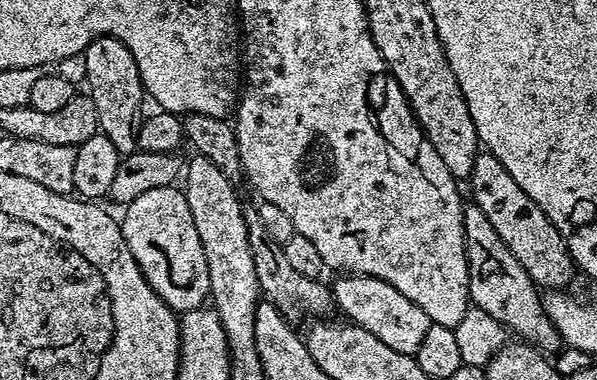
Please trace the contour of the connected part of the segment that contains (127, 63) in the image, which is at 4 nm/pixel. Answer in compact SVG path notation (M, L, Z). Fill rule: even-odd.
M100 36L85 48L81 62L89 86L87 94L95 102L99 113L100 133L111 139L119 155L130 156L139 150L137 138L145 117L145 110L142 108L145 91L134 55L125 43L113 36Z

